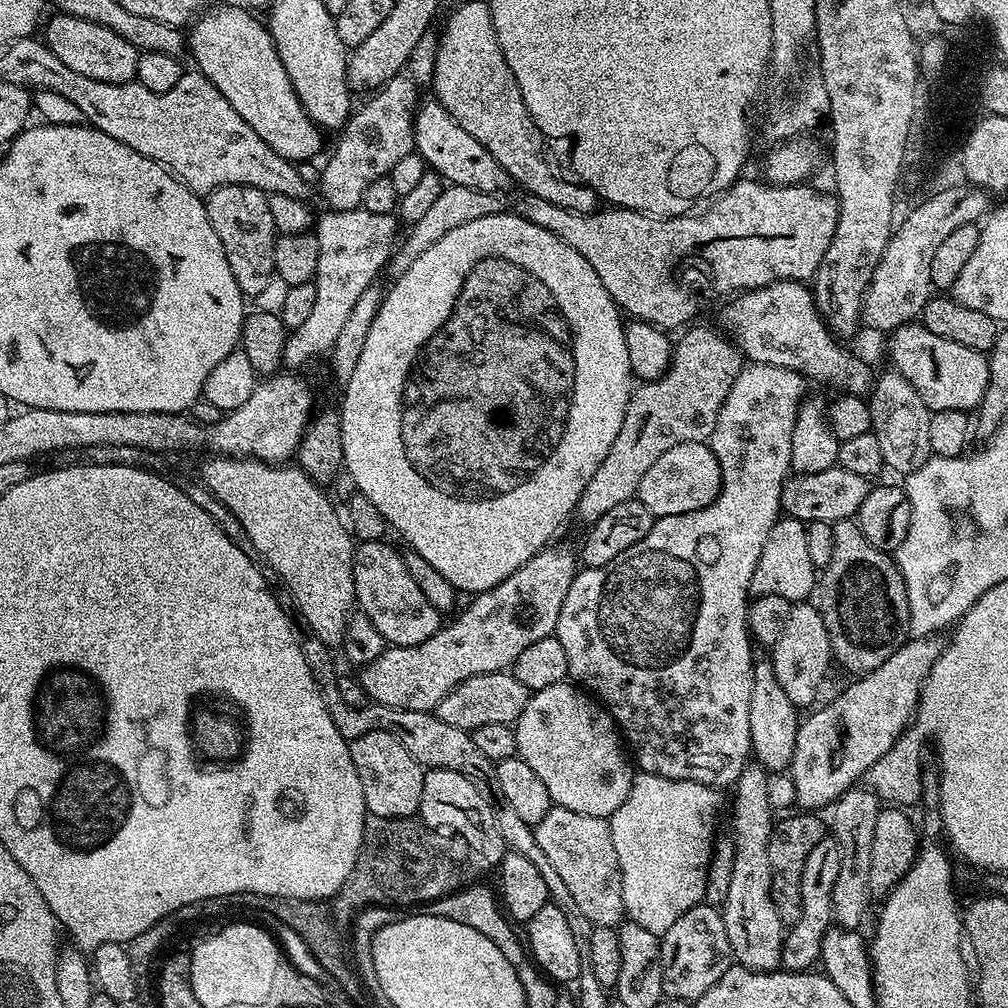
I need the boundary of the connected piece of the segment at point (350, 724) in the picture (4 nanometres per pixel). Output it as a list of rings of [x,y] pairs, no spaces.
[[[308,638],[308,641],[305,639],[301,643],[300,649],[314,674],[316,685],[322,694],[324,708],[330,714],[330,719],[334,721],[338,734],[342,734],[344,740],[349,742],[357,740],[367,732],[390,734],[394,738],[398,738],[398,742],[402,742],[402,746],[406,746],[406,750],[410,750],[410,754],[425,770],[445,768],[446,770],[458,770],[464,775],[477,774],[476,772],[478,772],[483,776],[489,788],[487,788],[487,791],[493,797],[496,797],[498,803],[504,803],[504,808],[492,808],[492,812],[515,811],[508,802],[499,797],[501,786],[498,785],[495,763],[486,758],[474,746],[471,733],[467,729],[459,729],[456,726],[450,726],[447,722],[442,722],[442,719],[436,716],[435,712],[398,710],[397,708],[374,703],[369,703],[367,708],[346,706],[346,702],[342,702],[342,698],[338,698],[338,690],[336,689],[338,671],[336,672],[336,664],[332,661],[333,649],[329,645],[323,644],[318,638]]]

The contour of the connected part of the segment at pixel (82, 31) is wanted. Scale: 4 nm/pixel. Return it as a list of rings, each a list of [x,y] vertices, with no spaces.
[[[63,14],[53,17],[48,25],[43,25],[42,39],[50,50],[54,50],[54,54],[58,54],[65,66],[70,66],[70,70],[86,74],[86,78],[98,78],[98,82],[127,84],[135,81],[140,53],[134,46],[130,46],[130,42],[126,42],[126,38],[122,38],[122,34],[114,34],[114,30],[86,18]]]

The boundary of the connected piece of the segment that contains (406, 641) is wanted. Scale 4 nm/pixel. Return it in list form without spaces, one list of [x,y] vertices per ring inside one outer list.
[[[366,540],[355,545],[352,554],[352,565],[354,566],[354,594],[359,611],[378,629],[378,634],[389,645],[397,648],[409,648],[418,646],[418,642],[426,642],[436,631],[442,627],[442,614],[430,602],[426,602],[426,594],[418,590],[418,582],[410,578],[410,570],[406,570],[406,562],[399,551],[388,545],[384,540]]]

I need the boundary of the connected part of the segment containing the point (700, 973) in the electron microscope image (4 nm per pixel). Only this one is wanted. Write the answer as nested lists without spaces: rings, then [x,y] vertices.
[[[707,902],[695,904],[670,930],[666,930],[660,942],[660,961],[662,962],[662,990],[669,1000],[695,1002],[734,961],[730,950],[730,938],[726,938],[724,913],[719,907]]]

